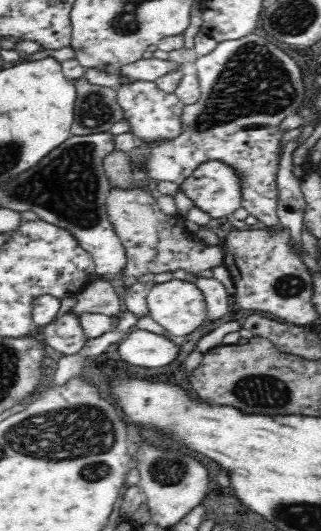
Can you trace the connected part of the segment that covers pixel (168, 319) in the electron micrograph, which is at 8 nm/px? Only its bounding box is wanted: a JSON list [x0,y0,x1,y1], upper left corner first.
[147,280,207,336]

